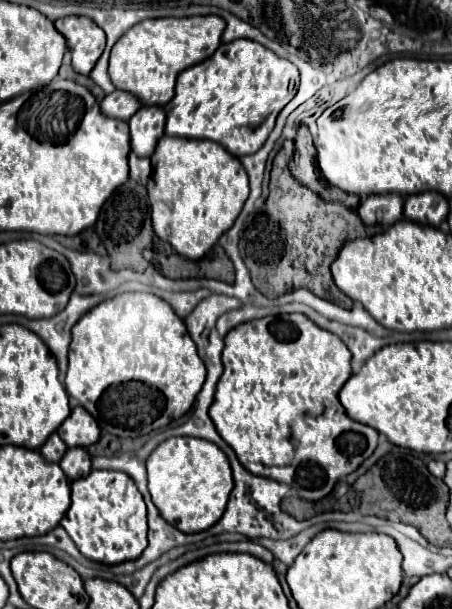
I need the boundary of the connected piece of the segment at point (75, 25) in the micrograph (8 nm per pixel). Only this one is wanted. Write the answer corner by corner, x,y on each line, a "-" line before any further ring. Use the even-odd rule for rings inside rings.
64,16
54,22
56,30
64,34
72,54
72,68
78,74
90,74
96,60
104,52
104,32
86,16

